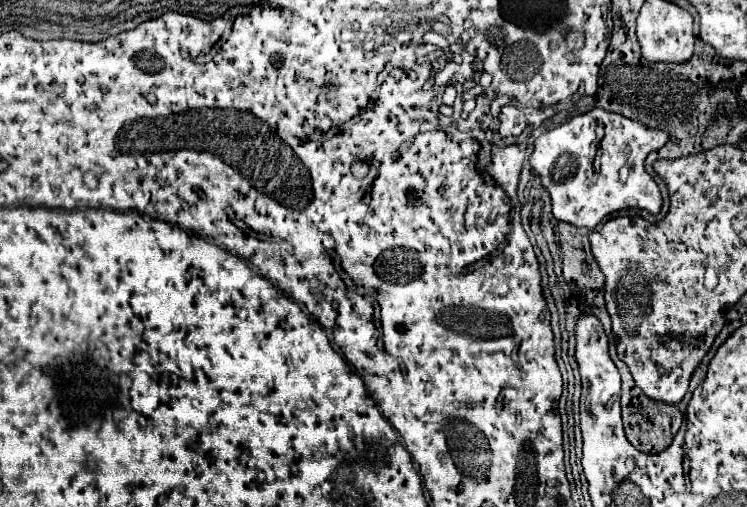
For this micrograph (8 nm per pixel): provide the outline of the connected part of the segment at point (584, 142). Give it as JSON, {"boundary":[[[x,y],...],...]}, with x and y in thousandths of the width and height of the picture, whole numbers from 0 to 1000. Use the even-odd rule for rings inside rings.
{"boundary":[[[794,213],[722,268],[711,304],[711,331],[735,379],[740,426],[764,446],[794,454],[810,426],[826,414],[855,410],[871,422],[885,418],[885,379],[863,335],[863,312],[896,276],[896,260],[866,252],[853,237],[807,213]]]}

